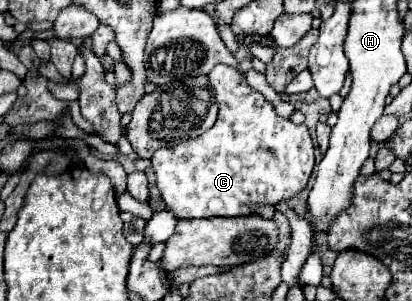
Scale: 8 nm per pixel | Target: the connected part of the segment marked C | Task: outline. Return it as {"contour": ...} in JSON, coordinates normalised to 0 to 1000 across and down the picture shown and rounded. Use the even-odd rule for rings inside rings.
{"contour":[[[524,219],[505,259],[534,346],[524,412],[466,472],[379,498],[369,525],[408,698],[427,724],[602,718],[612,678],[675,678],[733,638],[762,558],[762,478],[743,412],[680,392],[665,352],[602,286],[597,252],[558,219]]]}

